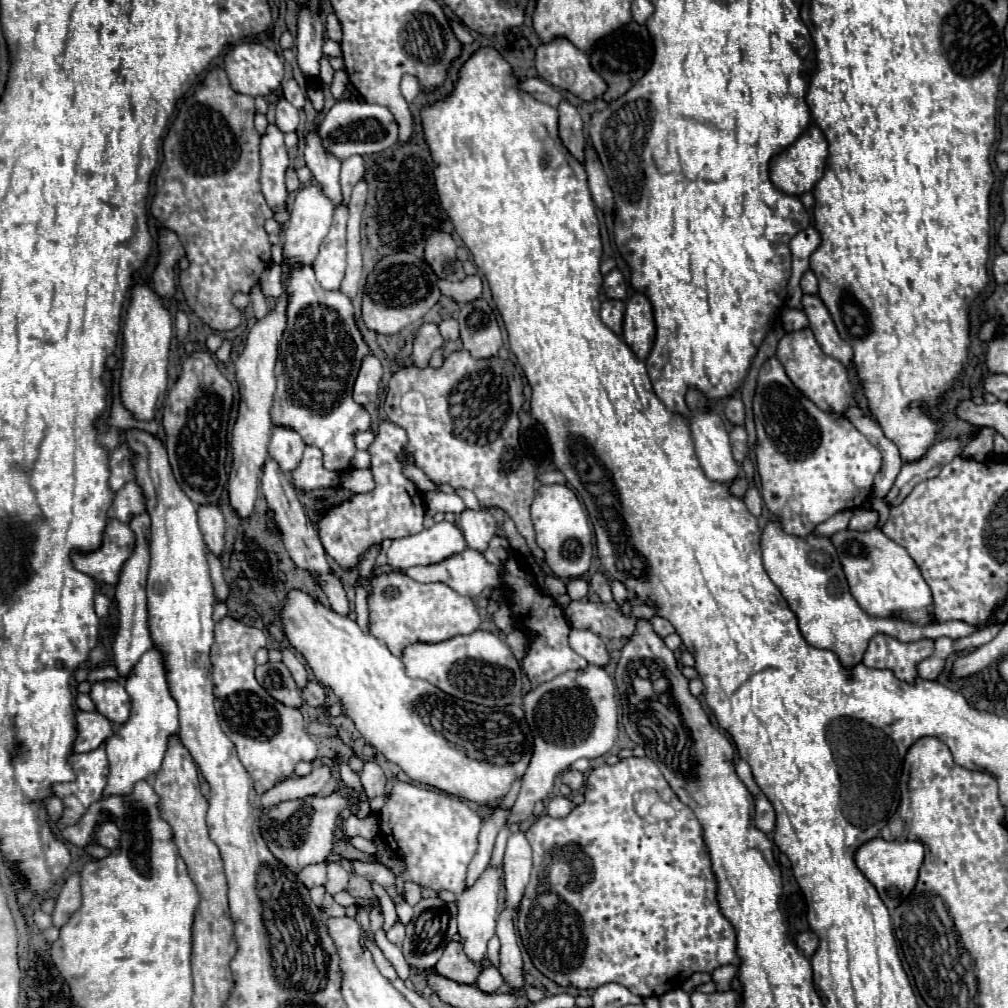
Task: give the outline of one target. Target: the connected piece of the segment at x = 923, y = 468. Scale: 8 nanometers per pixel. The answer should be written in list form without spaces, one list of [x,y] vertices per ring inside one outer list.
[[[951,438],[951,440],[943,440],[933,444],[923,458],[913,460],[913,462],[905,462],[893,488],[889,491],[884,501],[887,505],[896,506],[903,501],[903,498],[913,490],[915,484],[935,478],[941,468],[953,460],[953,456],[961,454],[961,442]]]

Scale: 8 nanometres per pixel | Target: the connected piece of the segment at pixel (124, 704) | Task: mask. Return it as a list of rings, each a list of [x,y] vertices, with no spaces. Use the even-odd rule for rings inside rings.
[[[103,680],[95,682],[89,690],[89,696],[99,714],[107,716],[113,724],[125,724],[131,710],[129,694],[125,692],[123,682],[119,680]]]

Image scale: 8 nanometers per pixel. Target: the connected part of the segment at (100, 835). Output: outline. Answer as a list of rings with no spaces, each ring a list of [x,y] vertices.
[[[105,822],[101,824],[101,828],[97,830],[97,844],[109,848],[109,850],[115,850],[119,846],[119,828],[115,822]]]

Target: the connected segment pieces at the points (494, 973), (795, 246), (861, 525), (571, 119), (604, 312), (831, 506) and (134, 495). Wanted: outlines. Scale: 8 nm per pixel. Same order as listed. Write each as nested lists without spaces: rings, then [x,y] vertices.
[[[495,966],[483,968],[483,972],[481,972],[479,980],[477,980],[477,988],[487,992],[487,994],[497,992],[501,988],[501,984],[503,984],[503,978],[501,978],[501,974],[499,974],[499,970]]]
[[[813,226],[811,228],[805,228],[803,232],[799,232],[791,240],[791,254],[793,254],[793,264],[795,264],[793,278],[791,278],[793,284],[809,268],[809,254],[819,246],[819,242],[821,242],[821,236],[819,236],[819,232]]]
[[[855,510],[853,518],[849,520],[849,530],[857,530],[857,532],[867,532],[871,528],[875,528],[879,524],[879,514],[877,512],[867,512],[867,510]]]
[[[561,102],[559,108],[559,136],[565,144],[565,148],[579,160],[583,162],[583,148],[585,148],[585,138],[583,138],[583,122],[575,106],[569,102]]]
[[[605,300],[601,304],[601,320],[617,336],[623,334],[623,314],[625,314],[625,302],[623,300]]]
[[[767,358],[765,364],[761,366],[759,370],[759,378],[757,378],[757,390],[755,390],[755,398],[753,398],[753,414],[755,414],[755,426],[757,426],[757,446],[755,446],[755,456],[757,456],[757,472],[761,470],[761,494],[763,494],[763,500],[765,504],[769,506],[771,510],[771,516],[773,518],[779,518],[785,532],[787,534],[793,534],[793,536],[807,536],[815,530],[815,526],[819,526],[821,522],[825,522],[827,518],[831,518],[833,514],[837,512],[843,512],[843,510],[855,510],[859,506],[863,506],[869,496],[871,496],[871,486],[873,486],[873,478],[875,474],[879,472],[881,468],[881,456],[879,456],[879,450],[849,422],[845,420],[843,416],[837,416],[833,412],[823,412],[819,410],[811,400],[807,400],[795,386],[793,382],[787,378],[781,362],[777,358]]]
[[[127,482],[119,492],[115,492],[115,498],[107,516],[127,524],[133,516],[139,516],[141,512],[145,512],[143,492],[135,482]]]

